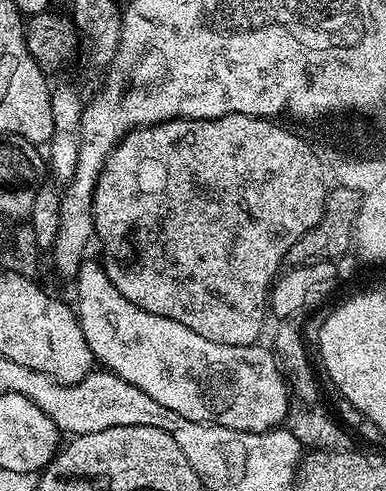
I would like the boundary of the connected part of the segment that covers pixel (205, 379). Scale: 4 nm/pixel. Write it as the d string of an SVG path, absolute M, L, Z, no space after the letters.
M83 261L75 275L76 301L74 312L80 318L88 346L92 348L93 358L100 361L109 373L117 373L126 383L134 383L146 395L163 398L164 392L172 392L170 404L178 415L186 415L186 419L201 421L207 425L221 425L238 431L264 433L268 429L283 426L288 420L288 403L290 385L282 372L282 366L271 348L263 349L263 344L223 345L202 339L202 335L194 335L190 327L182 327L174 319L166 319L162 315L154 315L145 309L139 309L130 299L126 299L110 284L104 266L96 267L100 261L88 269Z

